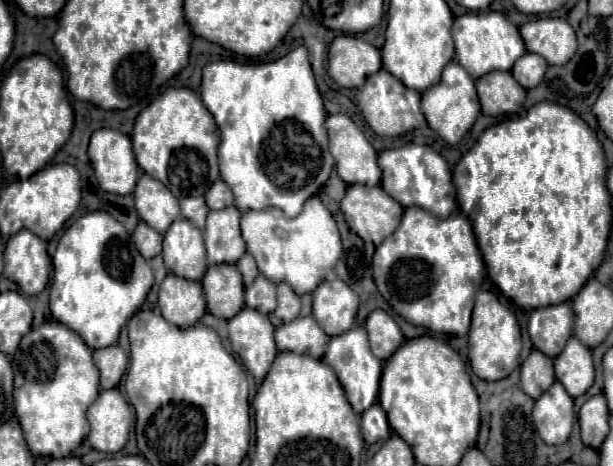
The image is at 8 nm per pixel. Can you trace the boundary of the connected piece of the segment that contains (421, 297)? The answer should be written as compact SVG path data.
M407 207L399 229L373 255L373 279L397 315L417 327L447 335L467 335L475 294L485 265L471 221L461 215L437 219L419 207Z

